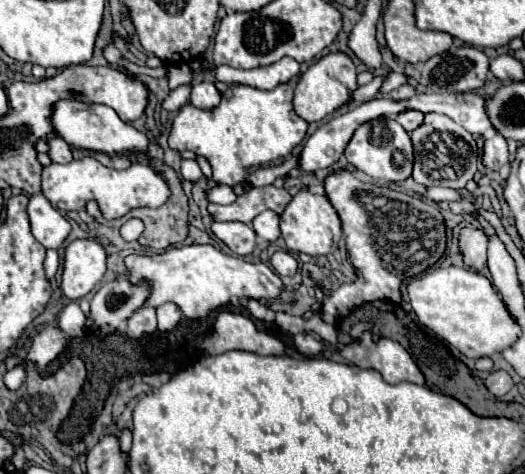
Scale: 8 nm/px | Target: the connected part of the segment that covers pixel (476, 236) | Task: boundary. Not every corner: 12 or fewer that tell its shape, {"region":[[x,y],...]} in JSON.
{"region":[[462,227],[458,237],[464,265],[486,265],[488,237],[482,229]]}

